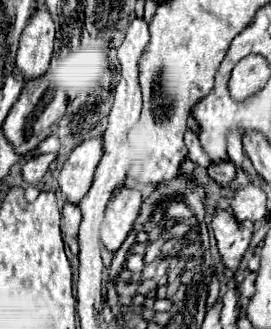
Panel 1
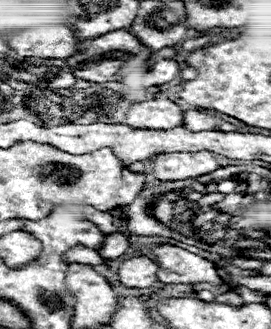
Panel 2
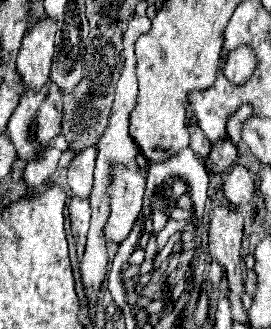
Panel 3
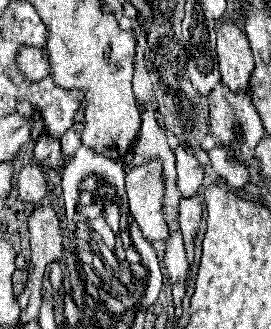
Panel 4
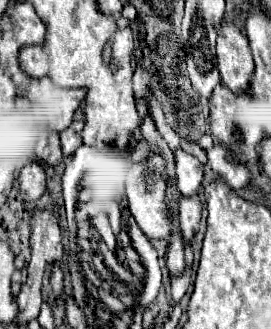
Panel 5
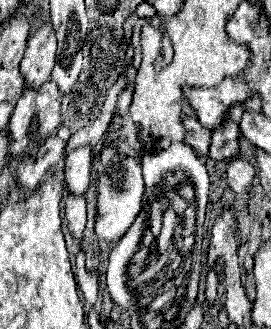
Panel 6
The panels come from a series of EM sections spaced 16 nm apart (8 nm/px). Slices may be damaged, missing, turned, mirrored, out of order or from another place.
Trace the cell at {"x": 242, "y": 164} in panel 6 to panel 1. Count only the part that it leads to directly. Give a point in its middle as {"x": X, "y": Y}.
{"x": 250, "y": 206}

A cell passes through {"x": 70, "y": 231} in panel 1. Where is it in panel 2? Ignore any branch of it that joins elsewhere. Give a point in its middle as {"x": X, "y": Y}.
{"x": 195, "y": 121}

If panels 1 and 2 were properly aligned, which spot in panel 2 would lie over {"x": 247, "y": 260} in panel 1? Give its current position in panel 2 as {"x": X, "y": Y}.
{"x": 204, "y": 287}

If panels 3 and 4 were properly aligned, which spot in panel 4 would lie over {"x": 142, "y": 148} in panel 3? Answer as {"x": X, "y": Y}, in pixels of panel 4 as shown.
{"x": 128, "y": 148}

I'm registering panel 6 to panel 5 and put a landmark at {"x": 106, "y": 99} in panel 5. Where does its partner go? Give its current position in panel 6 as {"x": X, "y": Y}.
{"x": 161, "y": 97}

